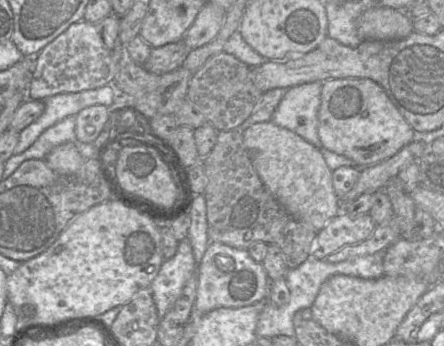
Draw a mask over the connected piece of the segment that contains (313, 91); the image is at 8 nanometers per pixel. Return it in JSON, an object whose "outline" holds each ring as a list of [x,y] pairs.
{"outline":[[[311,82],[288,88],[270,121],[315,146],[331,171],[341,166],[357,167],[349,158],[338,155],[321,144],[317,129],[322,83]]]}

